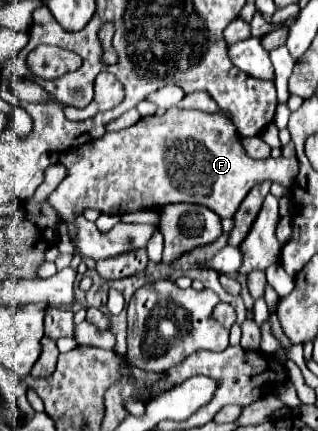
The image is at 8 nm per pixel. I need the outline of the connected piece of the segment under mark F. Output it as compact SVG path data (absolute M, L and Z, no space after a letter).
M171 108L159 118L141 118L131 128L61 152L59 162L67 166L67 178L47 198L57 216L71 222L85 208L121 216L139 208L159 210L159 206L191 202L207 206L221 218L233 218L255 184L263 180L281 182L283 186L295 184L299 172L297 158L249 158L235 128L219 114Z

